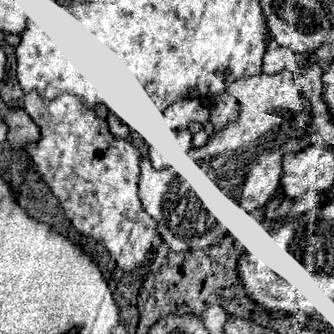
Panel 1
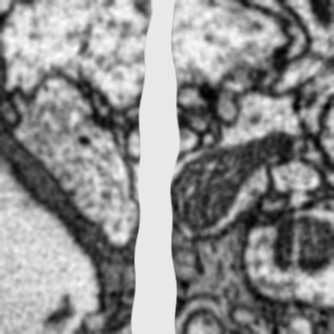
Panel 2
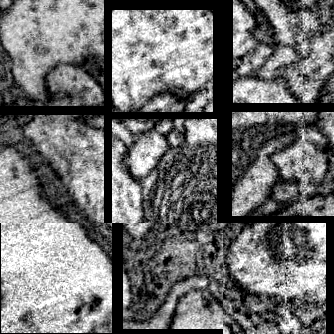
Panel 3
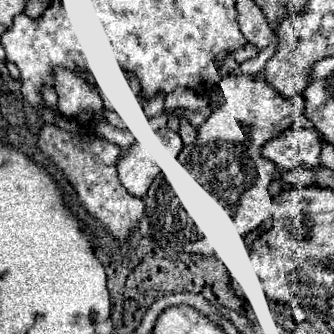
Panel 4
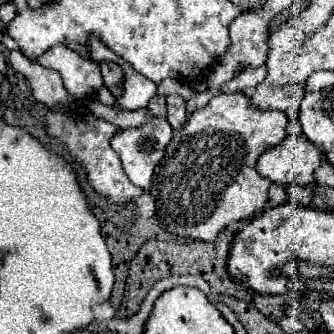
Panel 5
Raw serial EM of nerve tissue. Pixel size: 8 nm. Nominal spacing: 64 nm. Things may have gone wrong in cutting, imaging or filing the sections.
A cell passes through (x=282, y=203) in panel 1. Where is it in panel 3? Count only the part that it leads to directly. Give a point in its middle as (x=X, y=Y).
(x=284, y=193)

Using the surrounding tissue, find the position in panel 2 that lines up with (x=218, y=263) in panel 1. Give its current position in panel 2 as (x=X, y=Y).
(x=226, y=251)

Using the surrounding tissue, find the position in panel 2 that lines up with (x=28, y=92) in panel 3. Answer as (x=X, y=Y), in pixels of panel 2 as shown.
(x=18, y=101)

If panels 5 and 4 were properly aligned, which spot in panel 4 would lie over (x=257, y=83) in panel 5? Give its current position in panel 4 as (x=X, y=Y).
(x=258, y=69)

